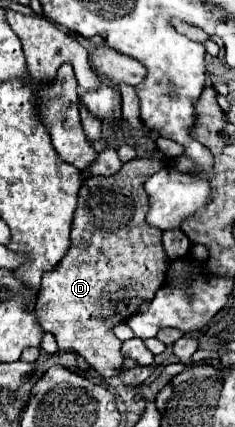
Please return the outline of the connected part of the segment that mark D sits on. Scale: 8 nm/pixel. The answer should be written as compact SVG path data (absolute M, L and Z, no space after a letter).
M158 149L154 153L146 153L124 163L122 171L112 177L86 177L80 189L78 207L72 223L72 247L62 257L58 267L42 277L42 289L36 301L36 315L44 331L52 333L58 341L60 349L70 349L84 357L102 377L118 375L122 369L124 357L120 355L120 339L112 333L112 327L130 319L138 313L138 307L146 301L154 299L154 293L166 281L168 255L162 247L162 231L154 229L146 223L146 213L150 207L148 193L144 191L144 183L156 171L166 167L166 157Z

